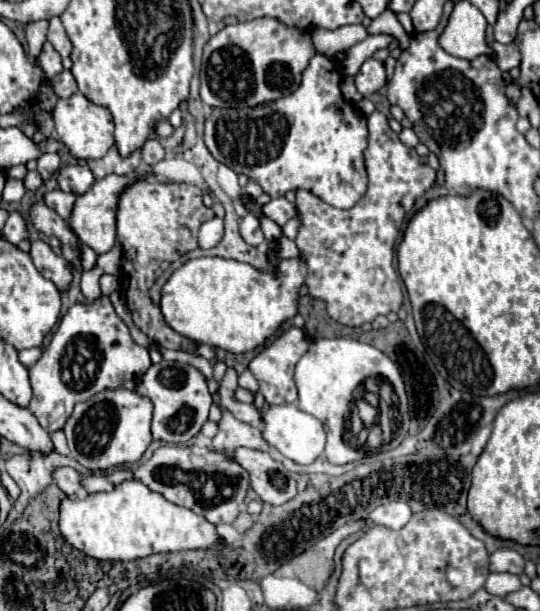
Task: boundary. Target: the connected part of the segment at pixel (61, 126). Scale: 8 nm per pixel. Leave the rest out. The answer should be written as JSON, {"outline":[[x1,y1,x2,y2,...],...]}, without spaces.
{"outline":[[75,93,75,95,67,97,67,99,59,99,55,109,53,109,53,121,55,121,59,141,77,159,99,159,115,143,115,137,113,137,115,127,113,127,111,111,107,107,91,103,81,93]]}

